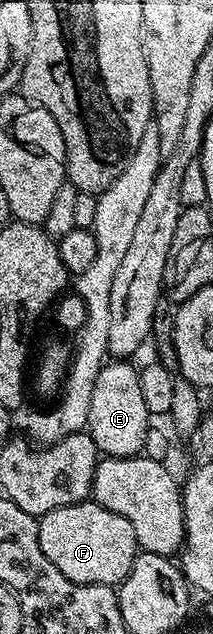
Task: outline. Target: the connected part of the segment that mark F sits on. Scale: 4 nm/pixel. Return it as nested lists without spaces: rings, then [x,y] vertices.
[[[88,501],[58,507],[39,519],[41,553],[69,577],[74,583],[96,583],[106,587],[118,585],[126,579],[140,550],[133,525],[117,513],[105,509],[99,503]]]

